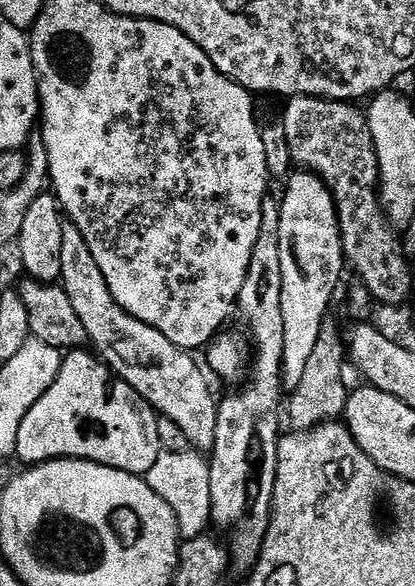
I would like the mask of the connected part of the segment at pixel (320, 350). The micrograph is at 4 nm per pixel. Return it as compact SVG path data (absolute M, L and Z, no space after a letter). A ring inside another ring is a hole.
M331 323L324 324L321 335L319 336L319 338L317 339L317 343L313 347L313 355L309 355L309 364L307 364L305 367L305 375L303 378L301 378L301 383L299 384L298 389L294 390L294 392L290 394L289 400L286 402L285 405L286 416L287 413L289 416L291 416L291 421L293 424L295 424L292 426L294 426L296 430L302 431L305 429L312 429L314 425L321 425L325 421L334 421L343 417L343 409L347 406L347 394L349 392L349 385L346 385L346 383L343 382L343 361L345 365L345 343L344 340L341 338L341 333L339 337L339 331L335 326L331 325Z

